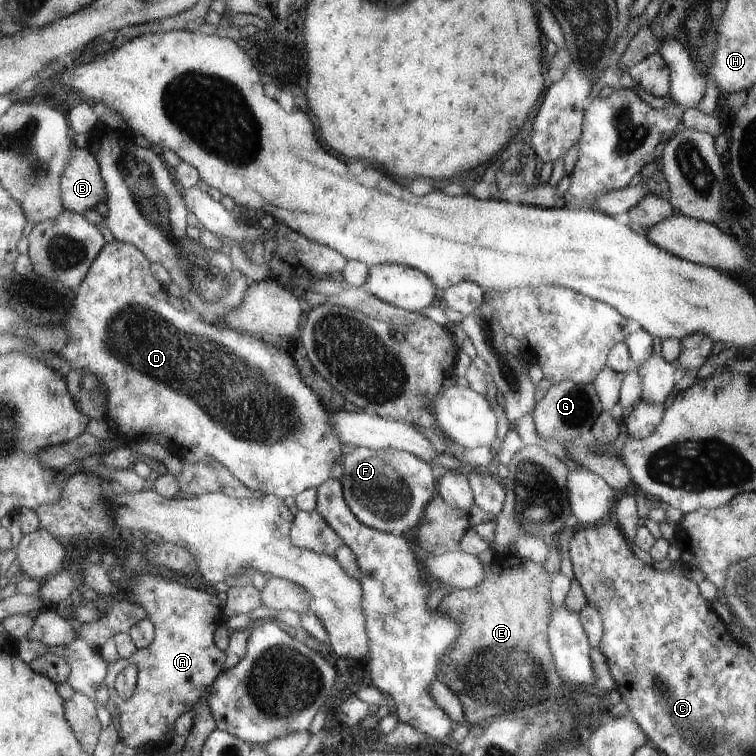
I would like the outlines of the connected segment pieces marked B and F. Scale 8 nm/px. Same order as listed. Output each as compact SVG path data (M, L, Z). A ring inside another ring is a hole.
M76 147L72 163L64 170L62 176L62 199L66 207L80 215L95 208L103 210L107 197L108 192L97 157L89 150Z
M356 447L339 458L343 474L339 479L345 504L365 526L399 536L417 526L431 497L435 478L429 465L414 454L386 449Z

